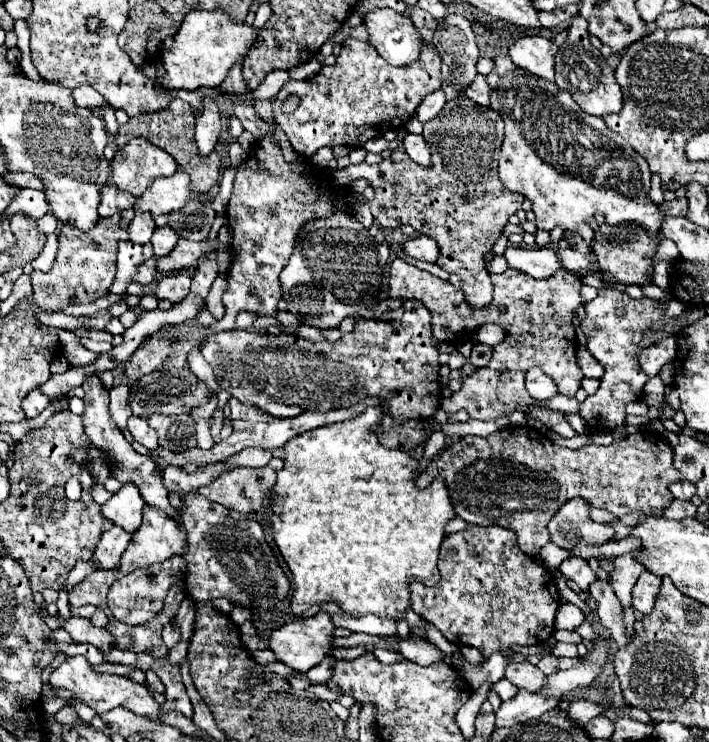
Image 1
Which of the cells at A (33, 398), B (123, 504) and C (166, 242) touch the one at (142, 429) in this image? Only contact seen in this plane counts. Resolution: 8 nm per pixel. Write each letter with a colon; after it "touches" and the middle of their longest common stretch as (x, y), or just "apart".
A: apart
B: apart
C: apart

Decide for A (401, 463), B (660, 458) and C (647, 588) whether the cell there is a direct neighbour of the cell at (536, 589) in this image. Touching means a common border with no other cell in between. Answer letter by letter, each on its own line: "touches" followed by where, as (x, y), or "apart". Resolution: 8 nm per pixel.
A: touches (424, 583)
B: touches (507, 529)
C: apart

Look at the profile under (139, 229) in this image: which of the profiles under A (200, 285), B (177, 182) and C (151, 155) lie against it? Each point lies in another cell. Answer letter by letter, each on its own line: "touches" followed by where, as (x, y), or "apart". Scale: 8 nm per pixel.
A: apart
B: touches (146, 211)
C: apart

